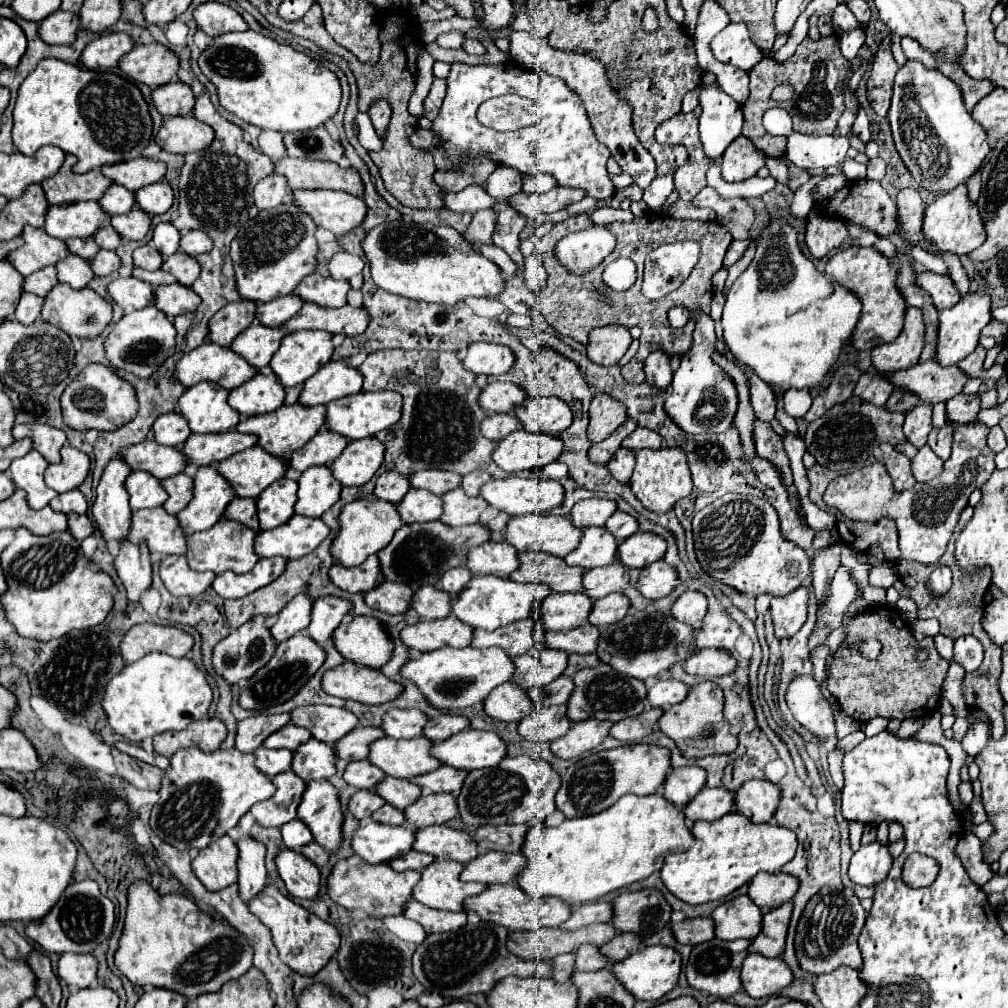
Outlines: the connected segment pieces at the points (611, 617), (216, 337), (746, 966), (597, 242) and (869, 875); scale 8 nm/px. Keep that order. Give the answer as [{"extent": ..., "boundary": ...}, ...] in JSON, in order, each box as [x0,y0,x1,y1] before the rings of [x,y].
[{"extent":[589,594,631,628],"boundary":[[[611,594],[611,596],[595,600],[593,604],[595,604],[595,608],[591,610],[589,622],[597,628],[603,628],[603,626],[623,620],[627,610],[631,608],[631,602],[625,594]]]},{"extent":[209,300,257,346],"boundary":[[[237,300],[219,310],[209,322],[209,338],[219,346],[229,346],[255,320],[257,304],[251,300]]]},{"extent":[741,954,795,998],"boundary":[[[749,954],[741,968],[743,990],[753,998],[773,996],[787,988],[791,980],[795,980],[795,976],[781,958],[771,960],[759,954]]]},{"extent":[555,226,615,274],"boundary":[[[605,226],[587,228],[581,232],[573,232],[559,241],[555,248],[555,256],[577,274],[587,272],[597,266],[607,254],[615,248],[615,236],[605,230]]]},{"extent":[849,840,893,886],"boundary":[[[873,840],[853,854],[849,864],[849,878],[861,886],[875,886],[887,878],[891,864],[893,856],[889,854],[889,846]]]}]

